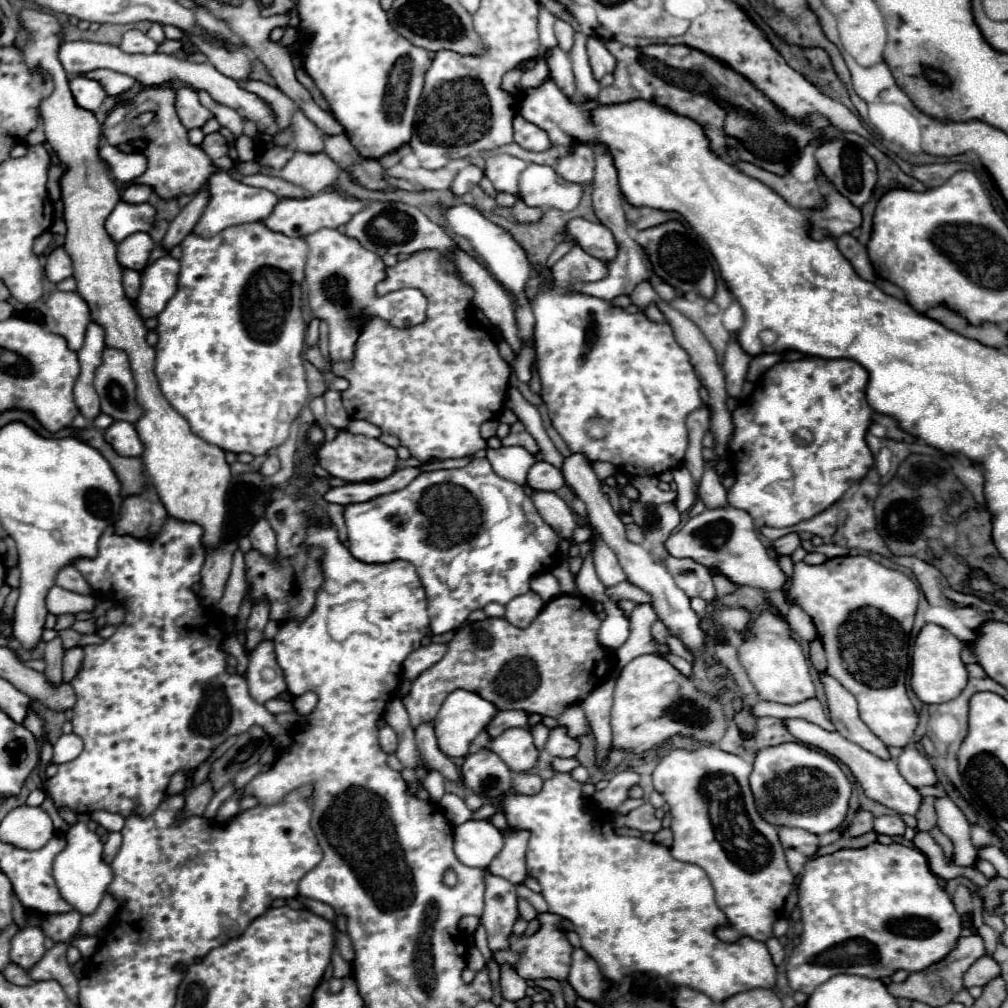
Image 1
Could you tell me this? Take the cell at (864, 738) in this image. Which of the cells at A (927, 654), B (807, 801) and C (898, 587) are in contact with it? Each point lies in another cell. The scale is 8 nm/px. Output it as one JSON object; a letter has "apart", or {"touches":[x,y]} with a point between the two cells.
{"A":"apart","B":"apart","C":{"touches":[857,708]}}

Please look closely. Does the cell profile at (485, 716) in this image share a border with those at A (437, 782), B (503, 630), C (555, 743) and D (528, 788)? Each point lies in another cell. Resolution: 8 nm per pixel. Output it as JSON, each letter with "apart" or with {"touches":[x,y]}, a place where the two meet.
{"A":"apart","B":{"touches":[465,690]},"C":"apart","D":"apart"}

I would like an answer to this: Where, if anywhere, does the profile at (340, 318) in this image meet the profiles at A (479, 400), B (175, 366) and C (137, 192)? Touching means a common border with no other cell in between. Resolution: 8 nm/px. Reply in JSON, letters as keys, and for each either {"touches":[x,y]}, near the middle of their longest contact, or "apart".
{"A":{"touches":[386,321]},"B":{"touches":[304,266]},"C":"apart"}

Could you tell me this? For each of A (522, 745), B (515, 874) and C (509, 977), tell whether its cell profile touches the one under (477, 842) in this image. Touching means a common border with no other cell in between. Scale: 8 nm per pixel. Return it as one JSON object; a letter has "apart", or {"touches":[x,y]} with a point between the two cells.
{"A":"apart","B":{"touches":[503,841]},"C":"apart"}

